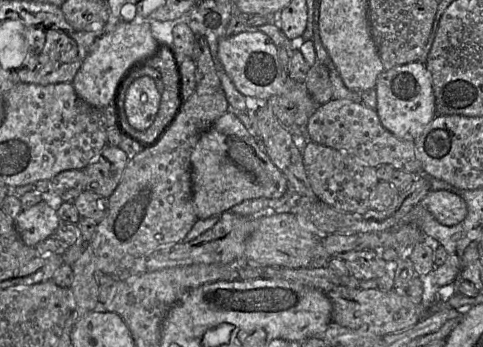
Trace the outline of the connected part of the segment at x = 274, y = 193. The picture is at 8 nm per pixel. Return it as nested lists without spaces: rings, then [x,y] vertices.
[[[230,110],[219,117],[195,145],[191,153],[191,181],[198,219],[221,215],[245,200],[278,199],[289,189],[286,177],[268,157],[261,137],[254,138]]]

